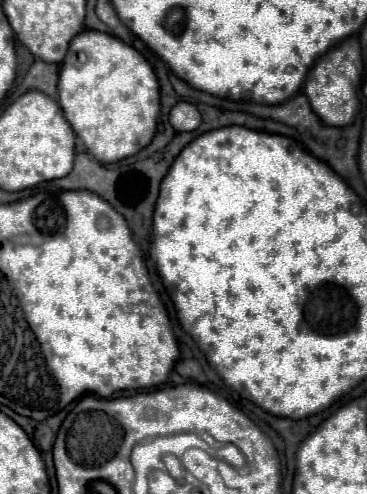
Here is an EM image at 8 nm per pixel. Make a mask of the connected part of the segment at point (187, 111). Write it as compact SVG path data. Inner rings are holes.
M178 102L170 110L170 124L176 132L192 132L200 126L200 112L190 102Z

